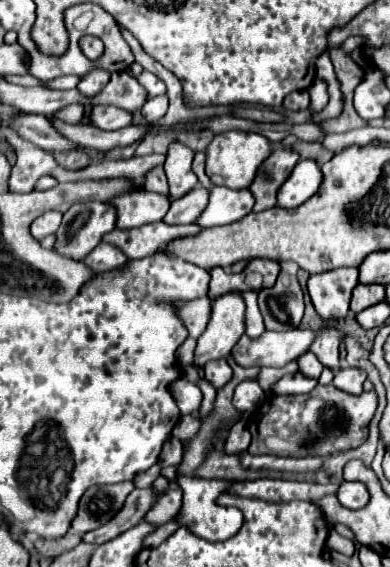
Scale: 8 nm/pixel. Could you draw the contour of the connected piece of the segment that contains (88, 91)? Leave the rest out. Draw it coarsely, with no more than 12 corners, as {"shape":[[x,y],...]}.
{"shape":[[93,68],[81,76],[77,88],[95,96],[109,82],[111,74]]}

